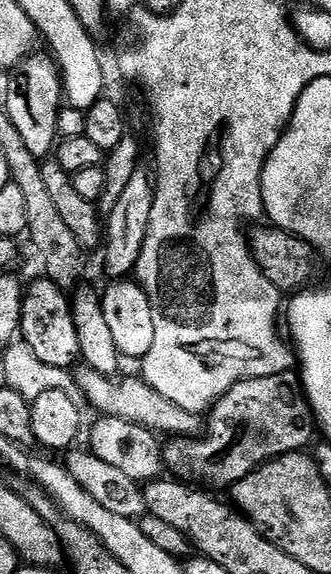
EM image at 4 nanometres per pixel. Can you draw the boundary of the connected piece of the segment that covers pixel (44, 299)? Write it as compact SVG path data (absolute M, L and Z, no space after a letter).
M46 276L39 279L23 292L23 307L19 321L19 334L25 344L42 363L70 371L74 362L80 361L77 324L73 324L73 312L68 291L62 290Z

